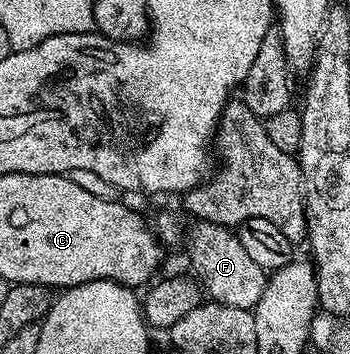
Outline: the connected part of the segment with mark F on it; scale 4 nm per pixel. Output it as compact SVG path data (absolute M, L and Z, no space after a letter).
M210 221L192 222L193 226L188 226L187 236L183 241L183 249L189 252L189 261L193 264L192 272L201 283L201 288L207 294L210 302L226 305L227 307L239 307L240 309L248 309L252 311L265 290L267 280L267 271L263 267L259 267L259 263L255 263L255 259L251 259L251 255L247 255L247 251L243 251L243 243L239 243L236 232L232 228L224 225L216 225Z

